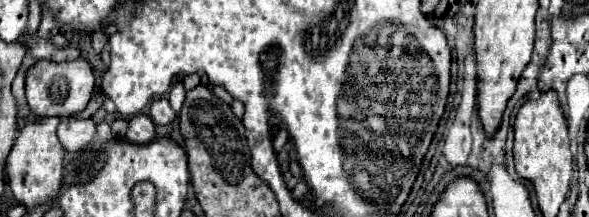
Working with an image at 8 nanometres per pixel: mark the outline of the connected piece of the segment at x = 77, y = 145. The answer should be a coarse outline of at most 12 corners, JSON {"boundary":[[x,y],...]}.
{"boundary":[[63,118],[57,136],[67,152],[91,144],[93,118]]}

